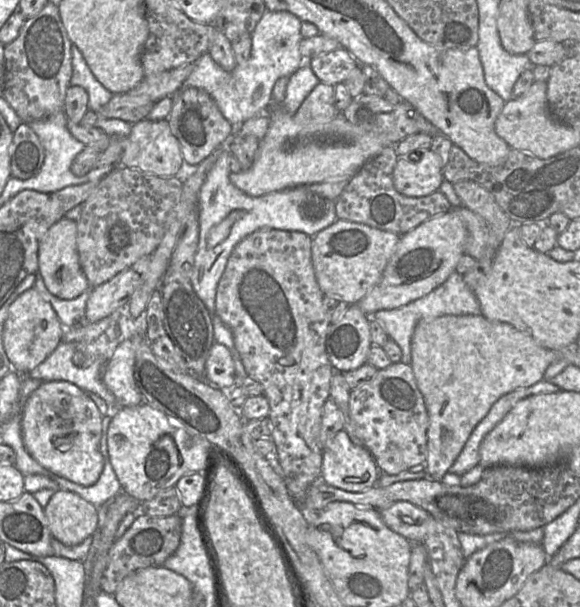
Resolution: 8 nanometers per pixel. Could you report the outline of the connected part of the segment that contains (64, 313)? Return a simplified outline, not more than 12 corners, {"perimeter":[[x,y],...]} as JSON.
{"perimeter":[[40,274],[33,287],[51,304],[64,328],[84,322],[87,289],[77,298],[62,300],[47,290]]}

